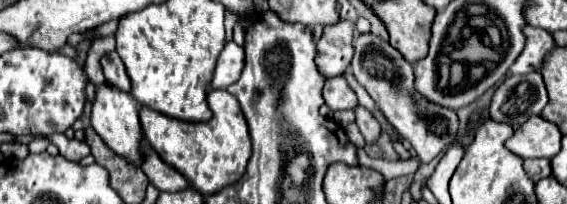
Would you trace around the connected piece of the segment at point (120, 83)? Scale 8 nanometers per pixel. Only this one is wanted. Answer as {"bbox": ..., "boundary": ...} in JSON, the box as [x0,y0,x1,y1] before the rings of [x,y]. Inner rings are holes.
{"bbox":[99,52,127,92],"boundary":[[[107,52],[105,56],[101,56],[99,64],[103,68],[105,82],[121,92],[127,92],[127,72],[123,72],[123,62],[119,60],[119,54]]]}

